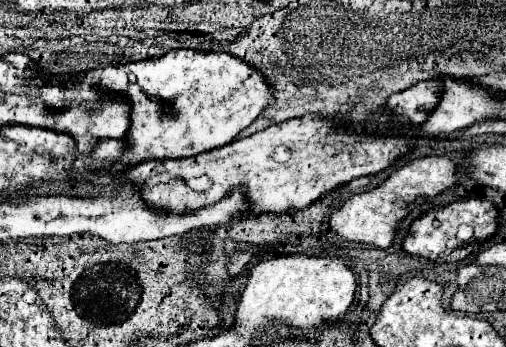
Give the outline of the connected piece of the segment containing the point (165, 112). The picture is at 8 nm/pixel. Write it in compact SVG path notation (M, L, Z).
M172 50L162 58L132 62L126 66L108 66L96 68L86 72L82 78L70 78L68 82L54 84L44 88L42 100L48 108L66 108L72 102L88 102L96 98L96 92L126 92L132 100L132 128L128 130L128 144L130 148L126 154L108 170L116 174L130 164L150 160L150 158L184 158L194 156L204 150L212 150L232 142L244 128L248 128L254 120L264 112L266 106L274 104L274 86L266 80L256 66L248 64L246 60L228 54L228 52L200 52L200 50Z

